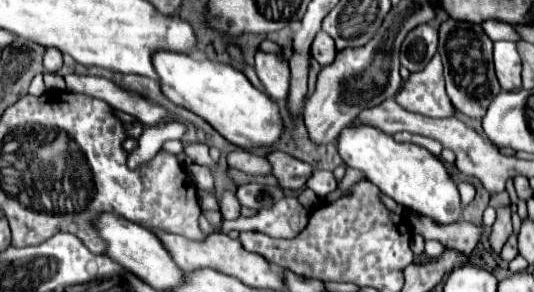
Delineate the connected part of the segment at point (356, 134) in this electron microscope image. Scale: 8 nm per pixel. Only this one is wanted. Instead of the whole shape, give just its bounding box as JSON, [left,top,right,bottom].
[338,125,462,225]

